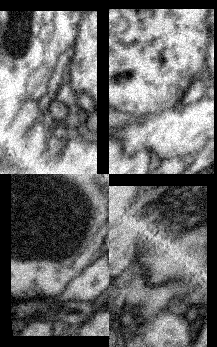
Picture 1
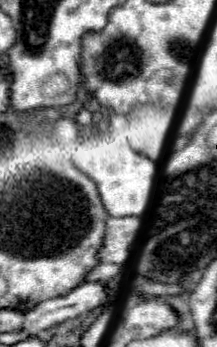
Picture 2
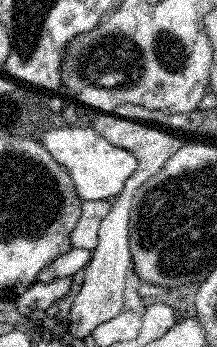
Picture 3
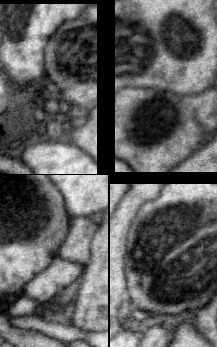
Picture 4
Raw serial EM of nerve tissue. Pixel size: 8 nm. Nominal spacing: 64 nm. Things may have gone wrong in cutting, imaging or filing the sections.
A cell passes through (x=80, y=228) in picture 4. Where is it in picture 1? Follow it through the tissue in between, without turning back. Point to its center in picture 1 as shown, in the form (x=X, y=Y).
(x=113, y=252)

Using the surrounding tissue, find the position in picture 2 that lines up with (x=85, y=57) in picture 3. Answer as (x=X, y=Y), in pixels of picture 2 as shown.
(x=93, y=54)

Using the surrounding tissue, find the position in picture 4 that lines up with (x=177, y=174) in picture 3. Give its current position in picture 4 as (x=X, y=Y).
(x=173, y=200)

